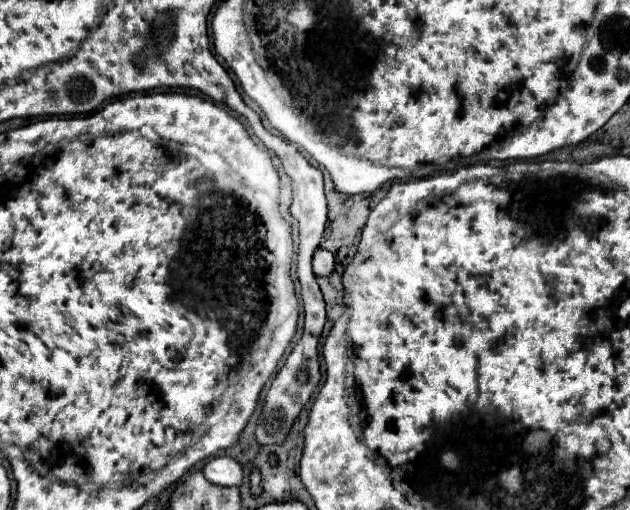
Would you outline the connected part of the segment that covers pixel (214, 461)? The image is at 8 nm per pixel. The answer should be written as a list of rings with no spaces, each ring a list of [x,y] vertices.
[[[214,456],[204,468],[204,476],[216,486],[240,486],[242,482],[242,466],[232,456]]]

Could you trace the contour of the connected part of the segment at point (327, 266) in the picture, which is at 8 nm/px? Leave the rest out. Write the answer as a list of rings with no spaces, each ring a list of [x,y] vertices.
[[[316,248],[314,256],[312,256],[312,268],[318,276],[328,276],[334,268],[334,260],[332,260],[332,254],[324,248]]]

